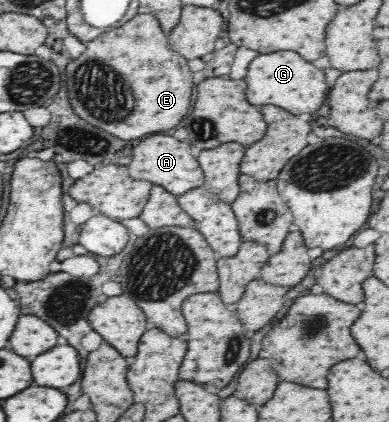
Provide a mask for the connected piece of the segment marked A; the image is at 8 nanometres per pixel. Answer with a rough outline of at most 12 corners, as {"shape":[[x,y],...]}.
{"shape":[[155,134],[139,142],[131,178],[175,196],[204,184],[191,146]]}

